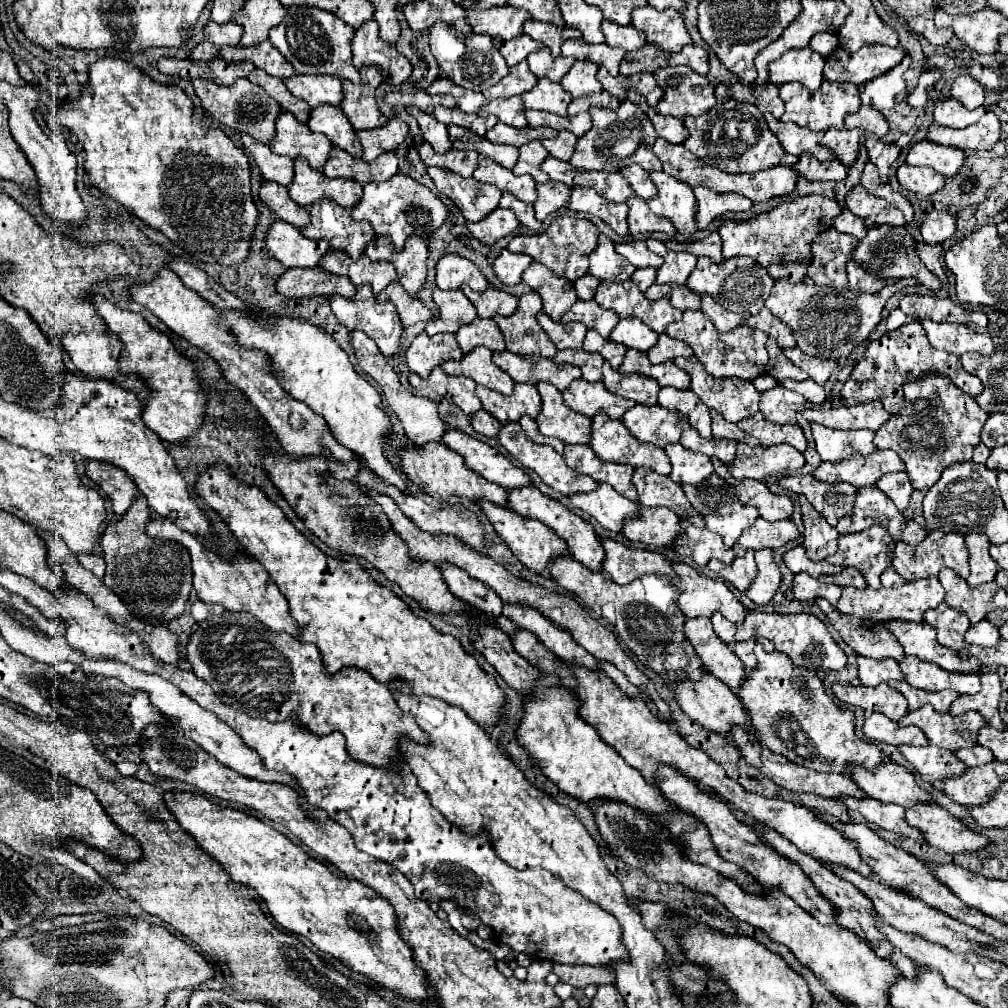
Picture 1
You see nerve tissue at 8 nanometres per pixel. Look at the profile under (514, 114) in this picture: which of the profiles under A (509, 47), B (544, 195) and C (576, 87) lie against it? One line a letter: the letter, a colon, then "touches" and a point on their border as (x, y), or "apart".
A: apart
B: apart
C: apart

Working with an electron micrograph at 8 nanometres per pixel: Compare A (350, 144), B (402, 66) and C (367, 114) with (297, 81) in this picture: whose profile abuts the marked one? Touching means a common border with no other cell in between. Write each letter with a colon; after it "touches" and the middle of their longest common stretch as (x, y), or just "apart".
A: touches (325, 104)
B: apart
C: touches (342, 92)

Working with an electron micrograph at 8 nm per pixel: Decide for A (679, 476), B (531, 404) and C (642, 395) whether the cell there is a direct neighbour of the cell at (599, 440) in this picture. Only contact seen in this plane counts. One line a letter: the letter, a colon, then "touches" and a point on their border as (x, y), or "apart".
A: touches (668, 459)
B: apart
C: apart

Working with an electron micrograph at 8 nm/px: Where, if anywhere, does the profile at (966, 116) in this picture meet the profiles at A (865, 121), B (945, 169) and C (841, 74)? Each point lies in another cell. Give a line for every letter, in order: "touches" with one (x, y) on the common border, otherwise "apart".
A: apart
B: apart
C: apart

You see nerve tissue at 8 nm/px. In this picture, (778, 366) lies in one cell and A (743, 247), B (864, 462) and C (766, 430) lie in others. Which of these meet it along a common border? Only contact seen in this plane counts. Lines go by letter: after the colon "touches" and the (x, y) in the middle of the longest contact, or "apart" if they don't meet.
A: apart
B: apart
C: apart

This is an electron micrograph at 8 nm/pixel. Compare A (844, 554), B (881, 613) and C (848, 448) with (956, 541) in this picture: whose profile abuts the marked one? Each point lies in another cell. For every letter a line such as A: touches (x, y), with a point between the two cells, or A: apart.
A: touches (893, 553)
B: touches (922, 578)
C: apart

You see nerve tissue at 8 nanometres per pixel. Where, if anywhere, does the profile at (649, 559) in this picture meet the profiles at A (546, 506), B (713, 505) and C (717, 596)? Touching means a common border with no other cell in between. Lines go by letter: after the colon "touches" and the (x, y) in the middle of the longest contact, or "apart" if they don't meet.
A: touches (604, 555)
B: apart
C: touches (672, 568)

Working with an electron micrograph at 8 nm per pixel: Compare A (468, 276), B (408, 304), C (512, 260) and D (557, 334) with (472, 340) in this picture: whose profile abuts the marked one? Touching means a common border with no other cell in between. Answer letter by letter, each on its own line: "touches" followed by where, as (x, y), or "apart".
A: apart
B: apart
C: apart
D: apart

